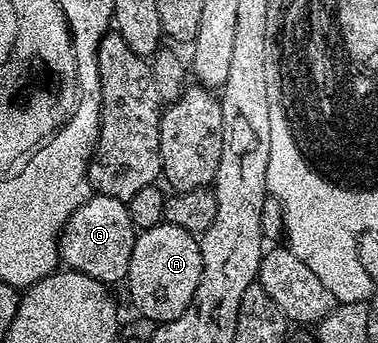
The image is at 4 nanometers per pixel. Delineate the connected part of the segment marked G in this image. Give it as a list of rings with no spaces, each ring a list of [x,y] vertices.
[[[94,193],[66,220],[59,239],[59,258],[68,269],[78,270],[106,284],[124,283],[129,277],[131,248],[135,248],[138,229],[129,215],[128,205],[106,194]]]

